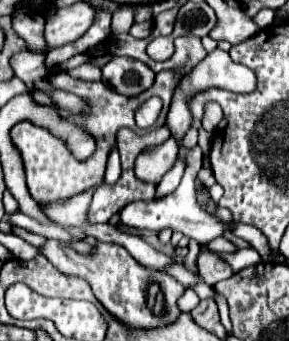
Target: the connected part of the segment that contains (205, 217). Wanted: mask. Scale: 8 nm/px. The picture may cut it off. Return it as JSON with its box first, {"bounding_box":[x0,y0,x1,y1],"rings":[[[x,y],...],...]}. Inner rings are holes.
{"bounding_box":[120,147,224,245],"rings":[[[194,147],[192,153],[188,155],[188,167],[186,173],[178,185],[178,189],[174,193],[170,193],[168,197],[160,199],[160,201],[148,201],[148,203],[128,203],[122,211],[120,211],[120,225],[128,225],[128,227],[142,227],[142,229],[154,229],[154,231],[162,231],[162,229],[172,229],[172,231],[180,231],[190,239],[196,239],[198,243],[206,245],[210,239],[222,235],[224,225],[220,225],[218,221],[214,221],[204,209],[200,209],[198,201],[196,201],[196,187],[194,187],[194,177],[196,171],[200,171],[202,167],[202,151],[200,147]]]}

